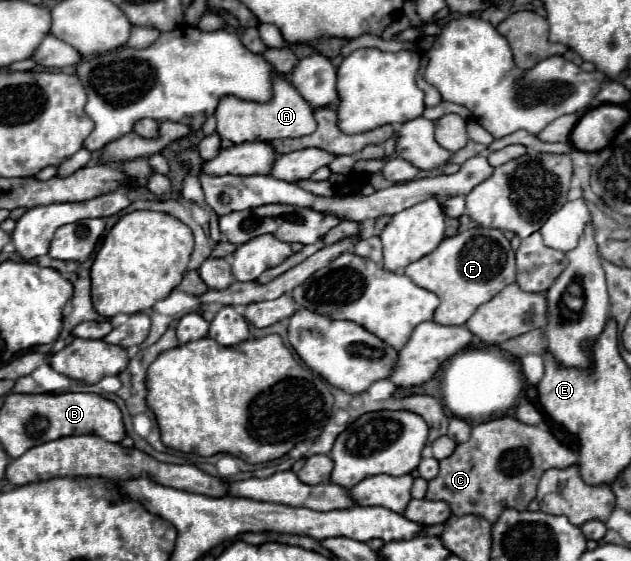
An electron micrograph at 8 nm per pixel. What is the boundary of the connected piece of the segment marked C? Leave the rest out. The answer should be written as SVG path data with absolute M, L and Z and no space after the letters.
M504 415L476 425L472 437L456 445L454 453L440 461L440 473L428 481L426 499L448 503L454 515L482 515L494 523L506 507L518 511L528 507L536 497L538 481L546 469L566 469L576 465L576 461L578 455L560 445L550 431L518 423L516 417Z

